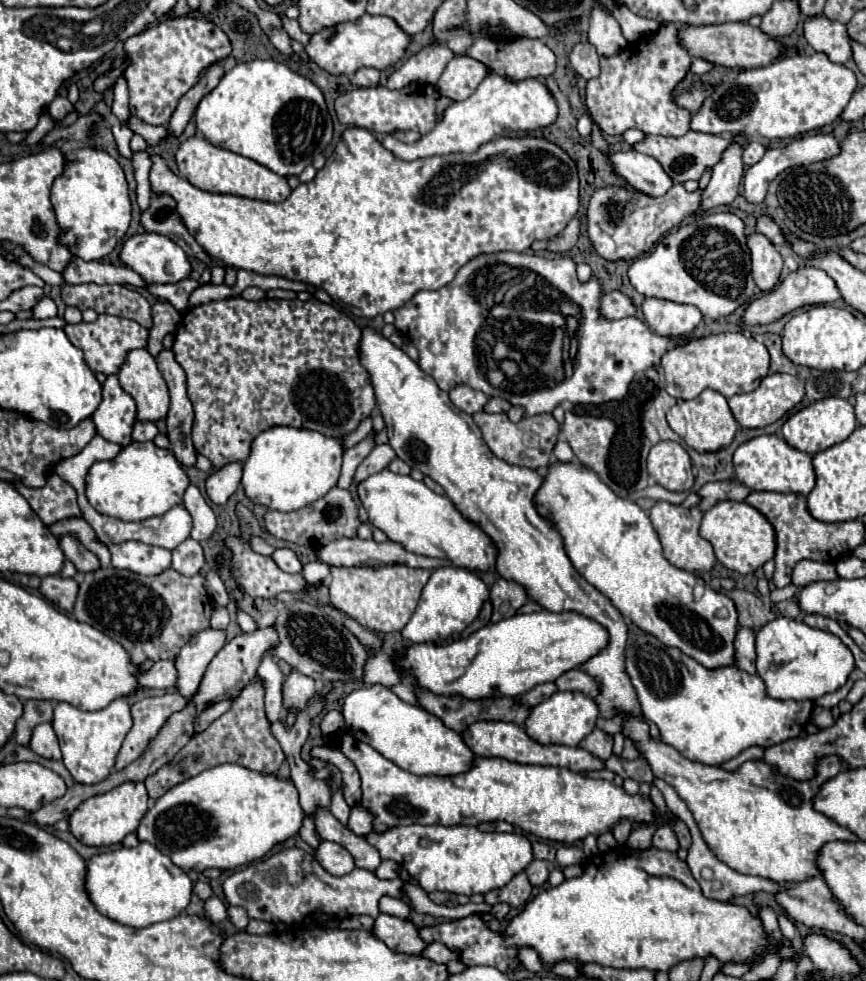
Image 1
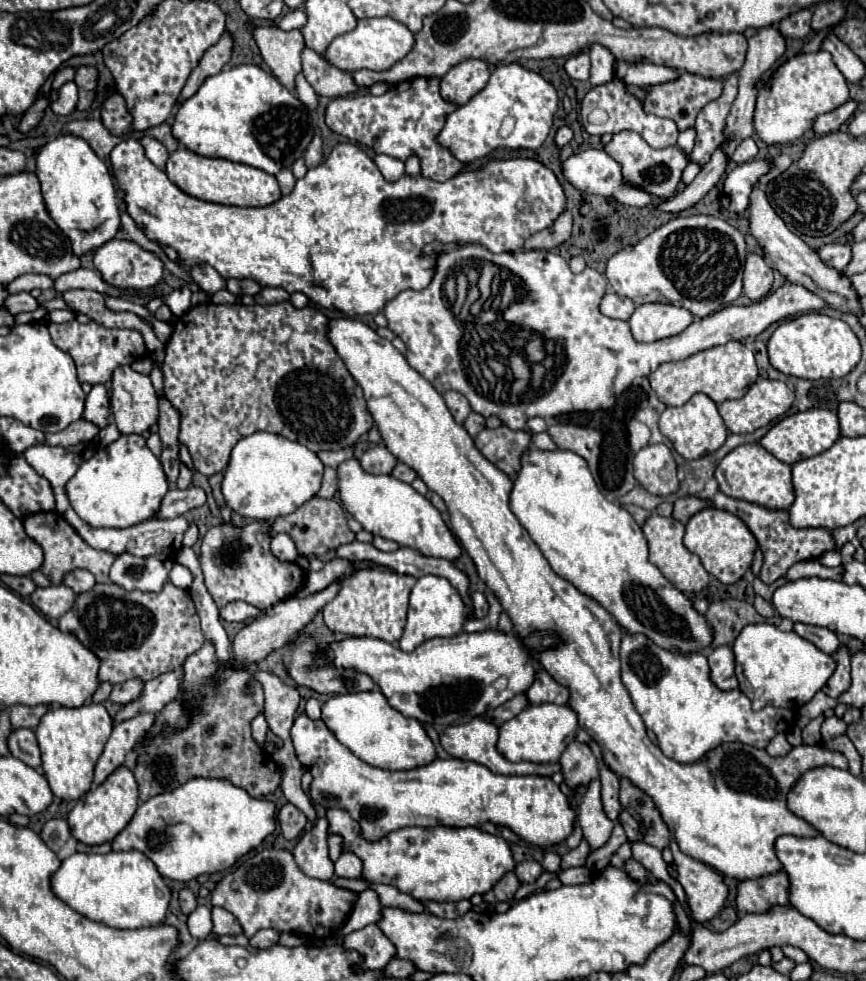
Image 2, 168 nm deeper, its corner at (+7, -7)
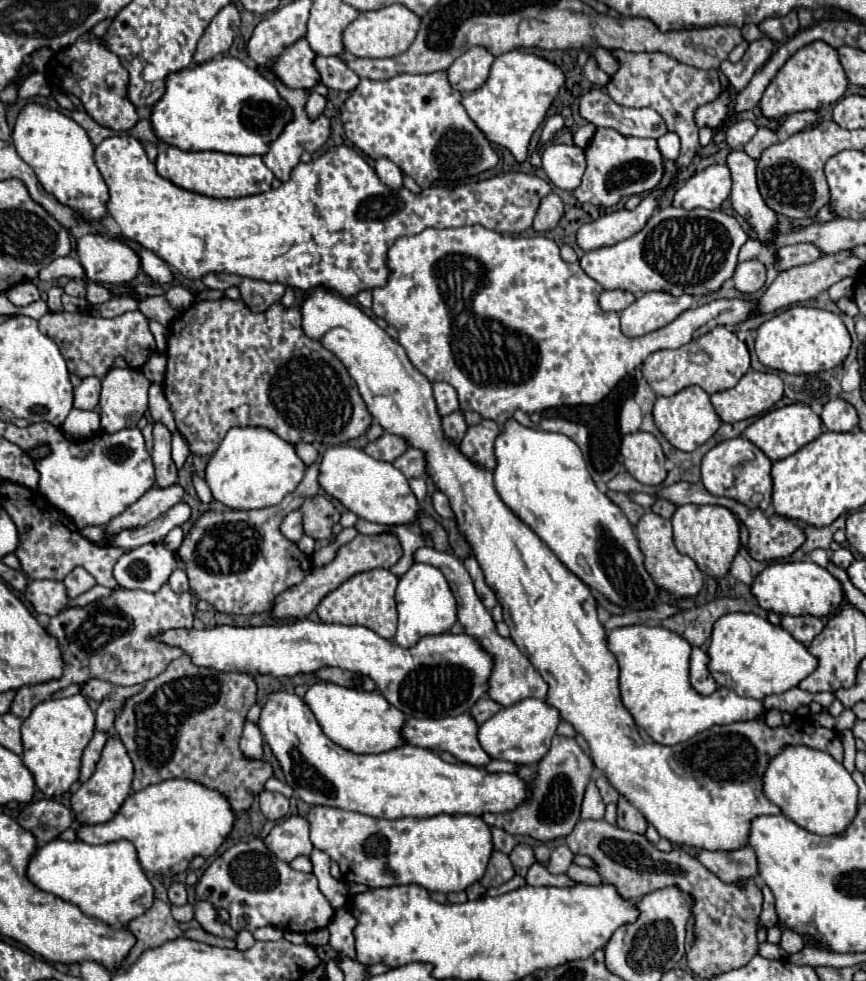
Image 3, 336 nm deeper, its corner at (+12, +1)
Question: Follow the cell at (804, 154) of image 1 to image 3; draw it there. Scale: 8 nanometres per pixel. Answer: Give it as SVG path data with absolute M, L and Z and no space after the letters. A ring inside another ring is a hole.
M712 165L694 173L674 195L676 207L684 209L718 209L732 191L732 175L728 165Z

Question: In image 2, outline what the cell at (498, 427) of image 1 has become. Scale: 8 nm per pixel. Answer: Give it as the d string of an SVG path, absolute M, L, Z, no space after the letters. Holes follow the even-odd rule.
M501 425L497 429L483 429L475 437L475 447L483 453L487 461L499 467L505 475L515 479L521 467L521 455L529 449L531 437L525 431L511 431Z

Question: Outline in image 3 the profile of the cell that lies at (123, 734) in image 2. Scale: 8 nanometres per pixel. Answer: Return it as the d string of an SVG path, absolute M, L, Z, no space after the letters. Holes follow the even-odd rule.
M96 731L96 733L94 733L92 741L88 743L88 747L84 749L84 755L82 755L80 783L88 781L88 779L90 779L90 775L94 773L96 763L98 763L98 759L100 759L102 749L104 749L104 745L106 745L106 741L108 741L108 739L110 739L110 733L106 733L106 731Z

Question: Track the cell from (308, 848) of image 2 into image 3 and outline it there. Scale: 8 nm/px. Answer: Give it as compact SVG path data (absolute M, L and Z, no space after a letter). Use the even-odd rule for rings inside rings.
M288 817L280 821L270 835L264 839L268 849L276 853L276 857L284 861L292 861L300 855L312 853L312 841L310 841L310 823L304 817Z

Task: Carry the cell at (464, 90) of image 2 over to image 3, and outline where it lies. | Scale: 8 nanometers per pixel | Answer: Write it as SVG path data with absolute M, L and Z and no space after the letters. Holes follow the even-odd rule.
M472 47L472 49L464 51L448 67L448 71L446 71L448 83L452 85L452 89L456 89L460 93L474 91L480 85L484 85L484 81L488 79L492 61L494 61L494 55L488 53L484 47Z

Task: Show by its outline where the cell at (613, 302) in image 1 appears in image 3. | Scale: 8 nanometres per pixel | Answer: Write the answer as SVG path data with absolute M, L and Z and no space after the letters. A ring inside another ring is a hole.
M612 289L612 291L602 291L600 295L600 307L604 311L622 311L626 309L630 303L634 301L634 295L628 291L620 291L620 289Z

